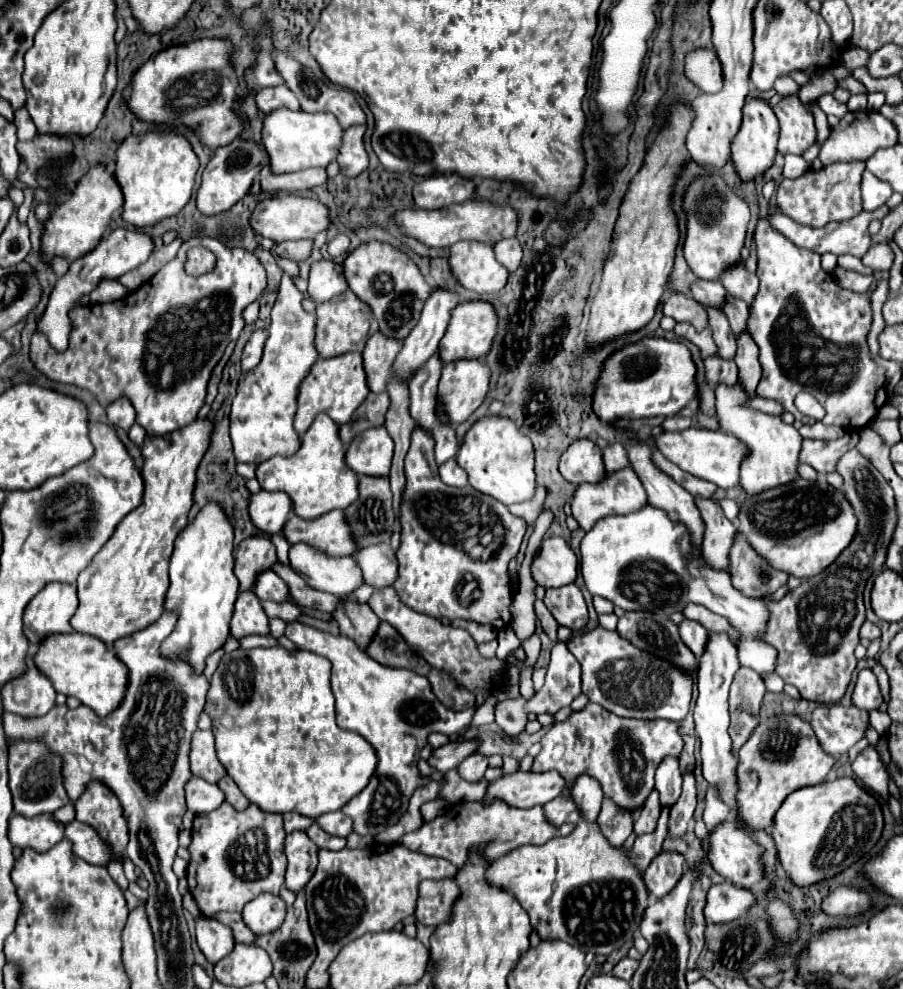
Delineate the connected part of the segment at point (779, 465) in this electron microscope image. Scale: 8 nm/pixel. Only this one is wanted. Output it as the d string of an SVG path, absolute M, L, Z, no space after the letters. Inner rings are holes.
M734 384L732 388L728 386L716 388L716 410L720 420L720 430L734 434L738 440L742 440L750 448L750 456L740 466L740 488L748 496L752 496L752 494L758 494L760 490L776 488L798 478L798 464L800 464L798 456L800 456L802 436L794 426L784 424L780 416L746 408L744 406L746 400L748 396L738 384Z

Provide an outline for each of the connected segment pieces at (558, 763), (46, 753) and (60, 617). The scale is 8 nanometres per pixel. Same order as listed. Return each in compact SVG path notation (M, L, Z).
M590 702L590 704L586 704L584 710L572 712L568 720L556 722L552 726L552 730L548 730L544 734L542 752L534 758L532 770L536 770L536 772L546 772L546 770L560 772L568 782L568 790L564 794L570 794L570 788L580 774L590 774L592 778L596 778L602 784L604 794L608 798L614 798L618 802L618 806L626 806L628 810L636 810L638 806L644 804L644 800L648 798L648 794L654 788L654 772L656 772L656 766L660 764L660 760L664 756L680 756L682 746L684 746L684 742L678 734L676 722L620 718L620 716L604 710L602 706Z
M18 738L12 740L10 758L8 758L8 774L10 774L10 790L14 796L14 812L22 816L38 816L44 812L56 812L58 808L70 802L68 792L64 788L64 774L62 774L64 760L62 756L48 750L48 746L40 740L26 740Z
M46 584L24 610L24 634L32 646L38 646L50 634L70 634L70 618L78 606L72 584Z

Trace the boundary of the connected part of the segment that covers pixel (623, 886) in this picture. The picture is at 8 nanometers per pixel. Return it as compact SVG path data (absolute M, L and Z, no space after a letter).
M582 820L570 836L556 836L540 846L520 846L512 850L512 854L500 856L492 862L486 876L492 884L502 886L516 896L542 940L564 940L592 954L610 954L624 942L632 940L634 932L640 928L650 896L642 872L630 860L630 850L612 846L604 838L598 822L588 820Z

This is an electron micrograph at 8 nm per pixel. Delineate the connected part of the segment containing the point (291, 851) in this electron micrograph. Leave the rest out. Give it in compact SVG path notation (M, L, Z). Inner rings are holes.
M294 830L284 840L284 852L288 856L286 888L300 892L316 872L318 848L312 840L308 840L306 830Z

